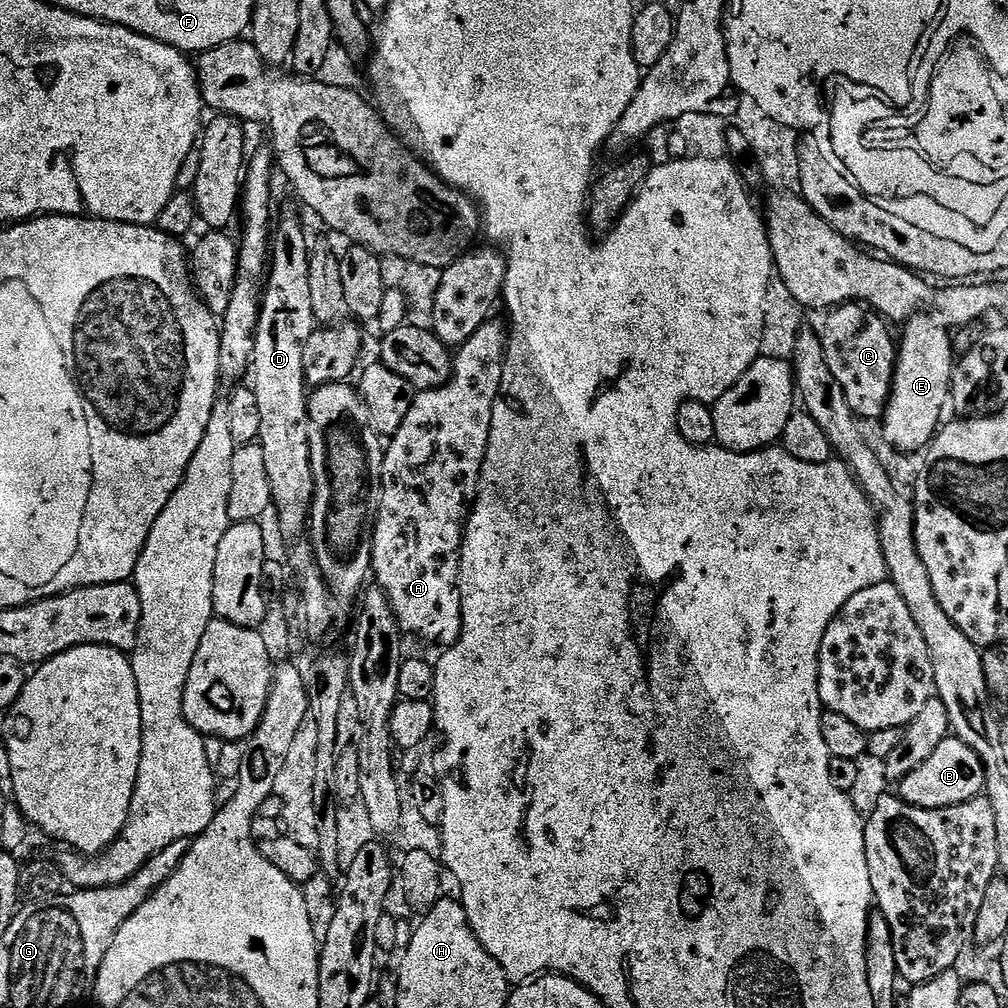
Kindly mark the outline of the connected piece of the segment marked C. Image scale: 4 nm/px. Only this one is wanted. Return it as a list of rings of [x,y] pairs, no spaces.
[[[864,302],[837,304],[825,316],[828,317],[824,320],[824,329],[819,329],[818,335],[830,371],[834,373],[834,378],[838,378],[838,386],[842,386],[842,394],[846,394],[846,402],[850,402],[857,417],[865,421],[866,419],[879,421],[888,406],[888,395],[892,392],[892,376],[896,372],[898,344],[894,336],[892,340],[892,332],[888,329],[889,321]]]

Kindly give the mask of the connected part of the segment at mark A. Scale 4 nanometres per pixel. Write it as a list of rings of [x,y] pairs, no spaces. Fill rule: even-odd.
[[[503,323],[491,324],[487,325],[488,376],[484,372],[457,371],[448,383],[421,391],[421,396],[419,393],[413,399],[410,414],[406,414],[402,426],[387,441],[384,460],[378,469],[378,480],[380,476],[380,488],[384,493],[380,496],[380,513],[377,516],[375,513],[370,528],[371,575],[381,580],[377,581],[388,593],[401,629],[424,640],[437,640],[440,646],[452,644],[460,636],[460,546],[464,542],[470,509],[478,495],[480,471],[490,438],[492,407],[500,395],[504,373],[506,328]]]

